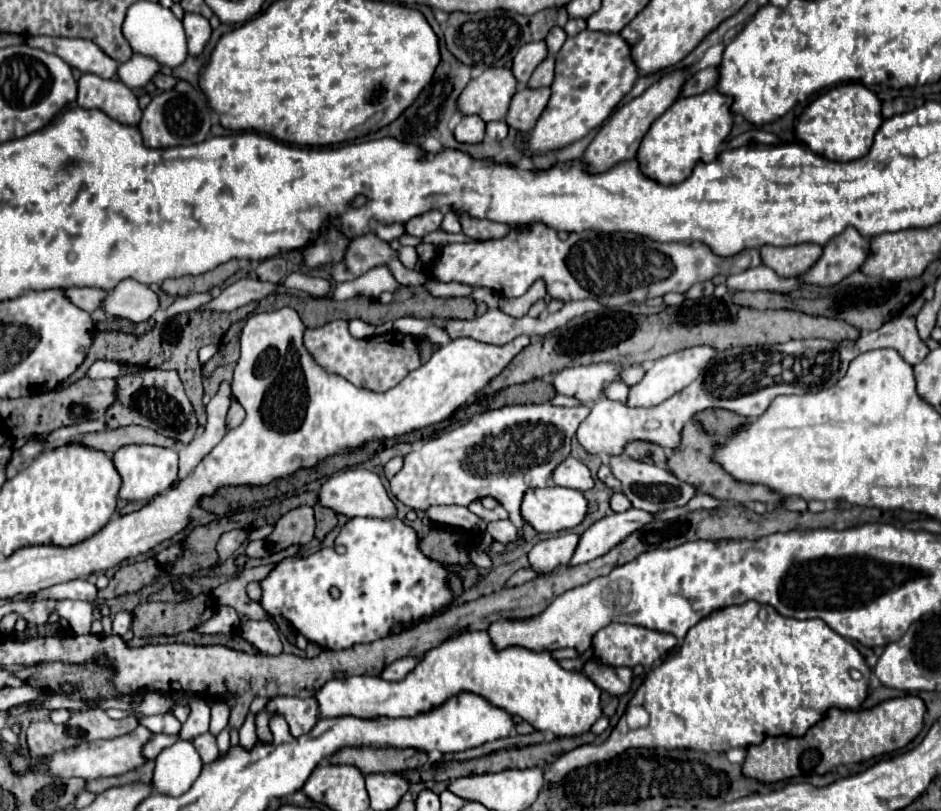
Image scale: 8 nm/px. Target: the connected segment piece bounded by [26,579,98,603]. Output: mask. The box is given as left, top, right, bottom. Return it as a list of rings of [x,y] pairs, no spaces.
[[[72,579],[42,591],[36,591],[32,597],[28,597],[26,601],[40,601],[40,599],[78,599],[78,601],[88,601],[94,603],[96,601],[96,593],[98,587],[88,583],[86,579]]]

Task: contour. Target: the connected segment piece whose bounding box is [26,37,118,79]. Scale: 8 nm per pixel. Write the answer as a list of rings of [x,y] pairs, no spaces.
[[[28,37],[30,47],[44,49],[64,59],[70,67],[76,67],[82,73],[94,73],[102,79],[116,75],[118,63],[112,61],[96,43],[88,39],[68,39],[68,37]]]

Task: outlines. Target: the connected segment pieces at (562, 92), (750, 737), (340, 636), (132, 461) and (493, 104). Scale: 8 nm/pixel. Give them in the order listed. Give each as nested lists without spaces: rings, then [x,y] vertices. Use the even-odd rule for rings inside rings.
[[[586,29],[576,37],[568,37],[564,49],[560,49],[554,57],[556,77],[550,85],[550,101],[536,121],[534,129],[528,131],[524,149],[518,149],[516,155],[502,159],[500,165],[518,167],[518,161],[522,159],[532,159],[536,155],[564,149],[570,143],[580,141],[610,117],[614,107],[638,79],[638,69],[630,59],[630,45],[616,33],[606,35]]]
[[[758,601],[722,607],[696,623],[688,631],[676,657],[668,657],[658,667],[648,671],[642,685],[630,699],[630,705],[646,707],[646,711],[650,713],[650,723],[640,729],[630,729],[626,725],[626,719],[620,719],[604,743],[582,745],[560,755],[552,771],[546,771],[546,783],[560,781],[560,777],[566,777],[576,767],[596,761],[608,761],[630,747],[722,753],[732,747],[756,745],[766,737],[766,733],[800,737],[812,725],[816,725],[830,707],[858,709],[868,693],[868,677],[870,669],[866,667],[864,657],[820,619],[788,619],[776,613],[770,605],[760,605]],[[852,669],[860,671],[862,677],[852,679]]]
[[[354,517],[350,519],[338,533],[336,537],[336,545],[344,547],[342,553],[330,549],[330,547],[324,547],[312,555],[308,555],[306,559],[284,559],[278,563],[278,567],[262,581],[262,599],[260,599],[260,605],[266,609],[266,613],[270,615],[282,615],[286,617],[308,641],[312,643],[318,643],[320,647],[324,649],[332,649],[332,651],[340,651],[340,649],[348,649],[356,643],[368,643],[368,641],[376,641],[376,637],[386,637],[390,633],[390,627],[394,623],[412,623],[412,621],[420,621],[420,617],[430,617],[432,613],[440,613],[440,609],[444,609],[450,601],[452,601],[452,591],[448,589],[448,569],[444,565],[440,565],[438,561],[432,561],[428,557],[424,557],[418,549],[418,535],[412,527],[408,527],[406,523],[402,523],[400,519],[396,517],[388,517],[388,519],[368,519],[368,517]],[[336,585],[340,589],[340,597],[338,599],[332,599],[330,597],[330,587]]]
[[[126,445],[112,455],[114,467],[122,477],[120,497],[126,501],[142,501],[164,493],[178,475],[178,451],[156,445]]]
[[[490,67],[472,79],[456,101],[462,115],[478,115],[486,123],[506,117],[508,103],[516,93],[516,79],[508,67]]]

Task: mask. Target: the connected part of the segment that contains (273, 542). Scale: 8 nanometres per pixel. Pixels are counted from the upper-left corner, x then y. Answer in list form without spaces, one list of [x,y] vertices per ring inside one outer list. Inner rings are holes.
[[[304,505],[288,511],[276,523],[276,529],[270,537],[260,541],[250,541],[246,545],[246,555],[250,559],[268,559],[270,555],[290,547],[290,545],[306,545],[314,541],[314,509]]]

